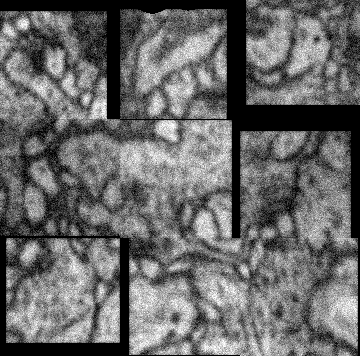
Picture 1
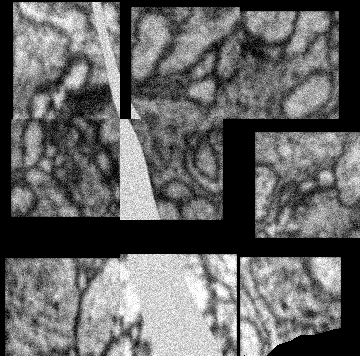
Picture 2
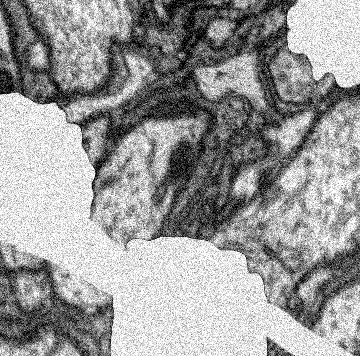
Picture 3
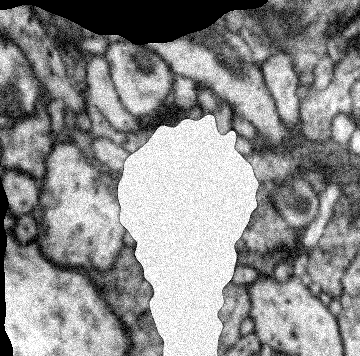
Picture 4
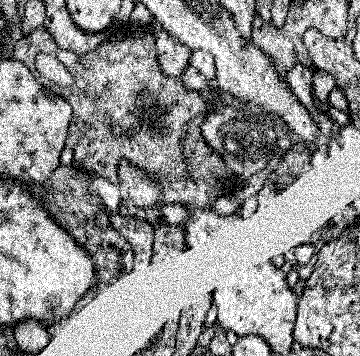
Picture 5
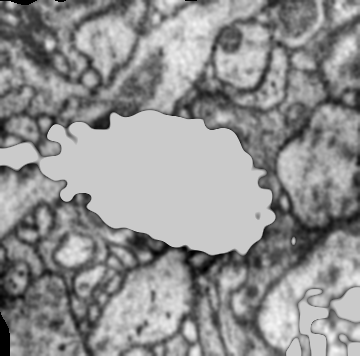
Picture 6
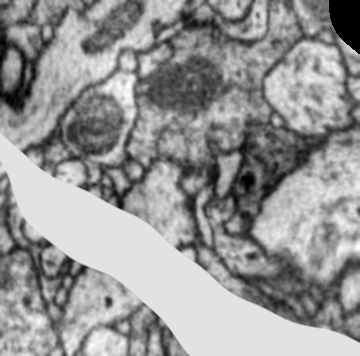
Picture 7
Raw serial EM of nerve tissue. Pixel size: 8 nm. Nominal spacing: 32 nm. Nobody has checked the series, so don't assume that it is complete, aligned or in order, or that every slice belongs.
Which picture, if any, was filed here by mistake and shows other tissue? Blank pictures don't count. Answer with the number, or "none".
3

